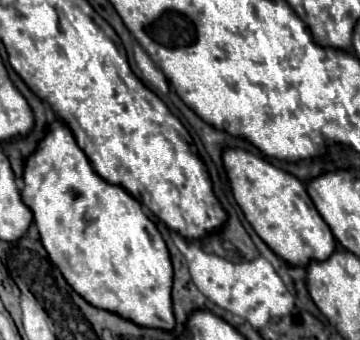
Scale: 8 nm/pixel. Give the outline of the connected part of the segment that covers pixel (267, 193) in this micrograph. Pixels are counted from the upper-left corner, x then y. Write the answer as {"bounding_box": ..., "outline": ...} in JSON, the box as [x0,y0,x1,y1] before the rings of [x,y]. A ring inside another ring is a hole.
{"bounding_box":[222,149,336,267],"outline":[[[224,149],[222,153],[224,171],[230,181],[232,195],[244,211],[248,223],[254,227],[258,237],[284,261],[306,267],[312,259],[324,261],[336,249],[334,235],[326,221],[318,215],[312,199],[306,195],[306,187],[300,179],[272,165],[264,157],[258,157],[244,149]]]}

